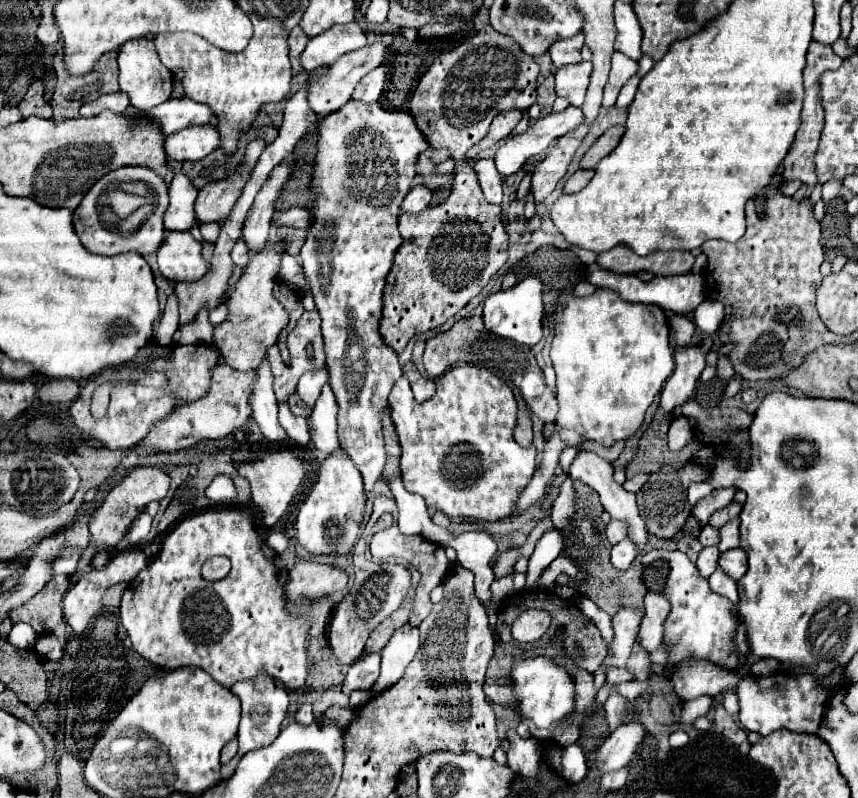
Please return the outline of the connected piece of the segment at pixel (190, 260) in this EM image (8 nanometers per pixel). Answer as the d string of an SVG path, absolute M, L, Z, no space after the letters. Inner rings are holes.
M165 232L165 240L157 250L159 270L169 280L195 282L205 276L207 264L201 256L201 244L189 232Z

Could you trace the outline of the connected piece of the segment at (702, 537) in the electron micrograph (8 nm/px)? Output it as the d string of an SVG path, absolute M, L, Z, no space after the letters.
M703 526L703 530L701 530L701 534L699 534L699 542L703 544L703 546L715 546L717 542L719 542L719 530L715 530L713 526Z

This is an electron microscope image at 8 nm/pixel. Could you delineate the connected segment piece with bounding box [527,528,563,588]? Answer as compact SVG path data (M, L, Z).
M557 528L545 532L541 540L535 546L535 552L529 560L529 570L527 570L527 588L537 588L537 576L541 574L543 568L547 568L549 562L553 562L563 550L563 538Z

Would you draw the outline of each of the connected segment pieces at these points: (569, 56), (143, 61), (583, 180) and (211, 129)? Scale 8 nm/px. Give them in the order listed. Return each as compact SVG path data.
M575 34L573 38L563 38L551 44L549 54L555 64L555 68L561 68L563 64L577 64L581 62L581 46L583 46L583 34Z
M137 38L125 42L119 48L117 62L119 62L119 86L123 92L129 94L129 100L137 110L155 108L157 104L163 104L165 100L171 98L173 74L161 64L151 38Z
M577 170L567 182L565 182L565 186L563 186L563 192L565 194L575 194L575 192L579 192L579 190L583 190L587 184L589 184L589 180L593 178L593 170Z
M211 124L205 126L189 126L179 132L173 132L165 140L167 156L175 160L201 160L211 154L221 142L219 130Z

